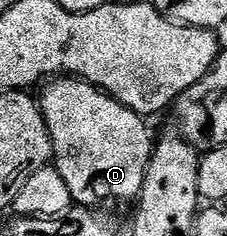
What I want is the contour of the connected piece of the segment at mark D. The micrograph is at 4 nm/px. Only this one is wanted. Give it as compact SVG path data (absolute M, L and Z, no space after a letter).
M72 76L56 77L47 85L49 86L46 90L39 94L39 101L48 131L51 132L53 166L66 181L67 190L71 192L74 203L95 208L107 200L134 201L142 190L155 145L153 136L150 136L144 123L144 117L119 104L100 87Z

